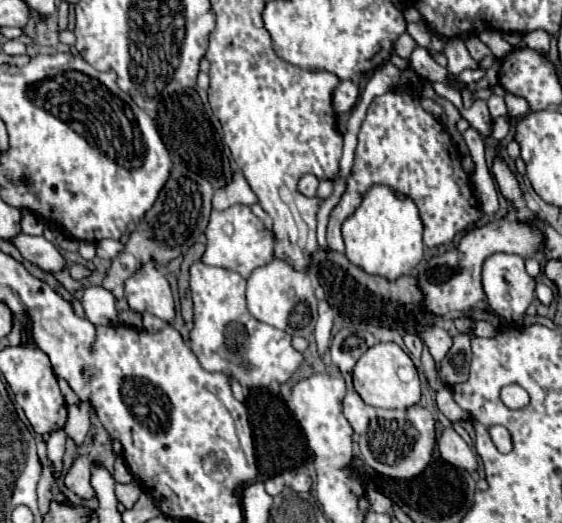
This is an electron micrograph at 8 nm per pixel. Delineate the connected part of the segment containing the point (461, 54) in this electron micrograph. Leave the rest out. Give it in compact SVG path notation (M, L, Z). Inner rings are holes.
M450 39L444 47L444 55L448 59L448 65L446 69L452 73L452 75L458 75L462 73L464 69L478 69L482 67L488 69L494 63L494 56L489 55L485 57L482 61L474 61L466 49L466 45L460 41L460 39Z

